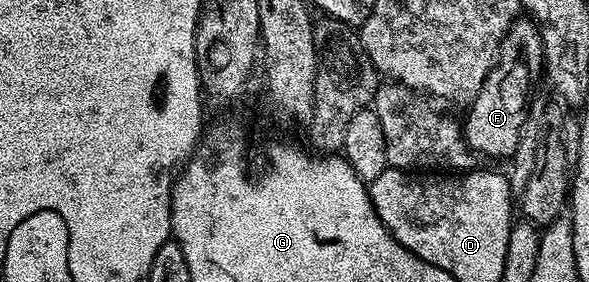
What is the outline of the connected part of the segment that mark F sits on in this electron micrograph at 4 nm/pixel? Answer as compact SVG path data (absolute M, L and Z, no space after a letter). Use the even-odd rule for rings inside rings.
M520 18L499 44L499 55L489 70L477 98L466 109L467 121L461 127L465 142L471 151L483 156L515 155L517 142L521 138L521 126L527 117L527 106L533 99L531 91L544 75L543 43L539 25L530 18ZM483 155L483 156L482 156Z

